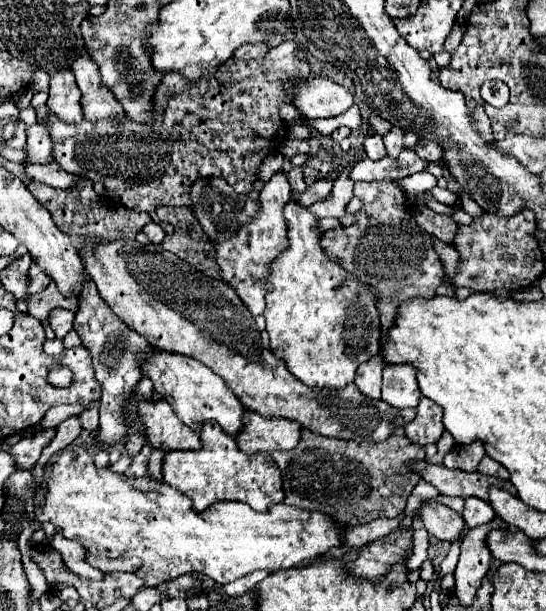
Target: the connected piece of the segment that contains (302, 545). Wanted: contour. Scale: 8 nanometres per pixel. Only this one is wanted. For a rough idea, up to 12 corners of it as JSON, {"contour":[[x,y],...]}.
{"contour":[[60,453],[36,509],[104,573],[226,585],[342,545],[318,511],[198,513]]}

